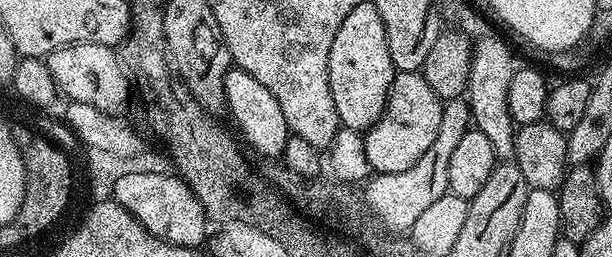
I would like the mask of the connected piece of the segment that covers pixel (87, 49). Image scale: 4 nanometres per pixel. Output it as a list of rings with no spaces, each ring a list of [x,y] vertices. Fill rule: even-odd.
[[[84,42],[59,47],[45,56],[45,63],[50,69],[51,77],[57,90],[76,101],[92,105],[109,114],[120,112],[130,97],[131,80],[124,75],[118,61],[114,58],[115,50],[101,43]]]

